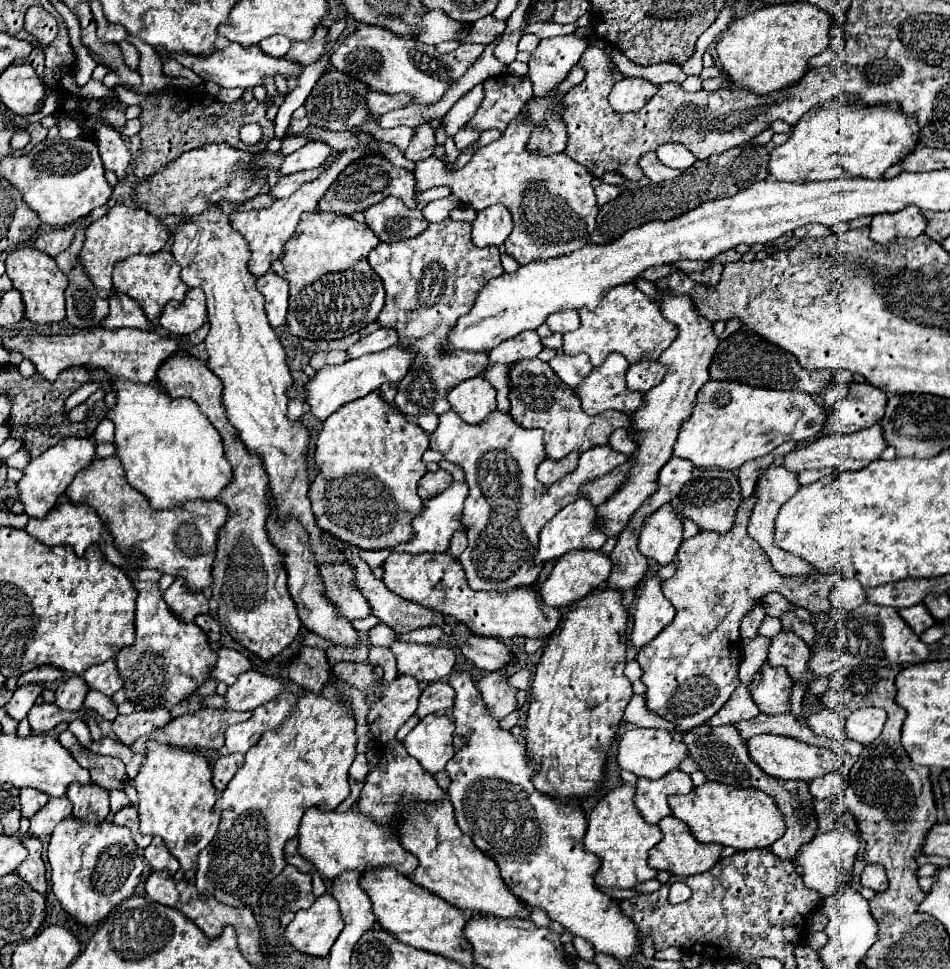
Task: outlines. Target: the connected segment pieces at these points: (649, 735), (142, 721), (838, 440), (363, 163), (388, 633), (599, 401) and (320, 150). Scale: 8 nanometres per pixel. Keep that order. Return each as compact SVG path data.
M637 727L637 729L625 731L619 739L619 749L617 749L617 765L645 779L659 779L667 775L669 771L677 769L685 757L687 757L687 747L681 741L677 741L669 731L663 731L663 729Z
M163 707L136 710L129 715L119 715L117 721L113 721L113 732L122 743L131 745L135 739L165 725L169 719L171 713Z
M875 423L873 427L859 431L859 433L827 435L827 437L821 437L819 441L811 441L807 447L787 453L783 467L791 469L793 473L801 473L805 469L825 469L825 467L839 469L839 471L859 471L859 469L867 467L871 461L879 459L879 455L883 453L885 447L887 447L887 443L883 441L881 423Z
M371 155L371 157L359 159L357 163L347 167L335 179L331 189L319 201L319 211L327 211L327 213L337 213L337 215L347 215L349 217L349 215L353 215L357 211L365 211L365 209L373 207L375 203L387 199L389 195L401 199L409 209L413 209L415 207L415 199L405 199L405 197L411 197L413 191L415 191L415 177L413 177L413 173L391 165L391 161L387 161L385 157Z
M377 623L371 631L369 631L369 643L371 645L383 645L389 647L389 643L395 641L395 631L391 631L387 625Z
M611 353L603 365L595 367L575 389L581 409L587 415L599 415L607 409L635 411L641 405L641 393L631 393L625 385L629 363L621 353Z
M309 141L307 145L303 145L301 149L297 149L295 153L287 155L281 169L279 169L279 175L285 177L285 175L291 175L291 173L297 173L297 171L307 171L307 169L315 169L319 167L327 157L329 157L329 147L325 143L319 143L319 141Z

